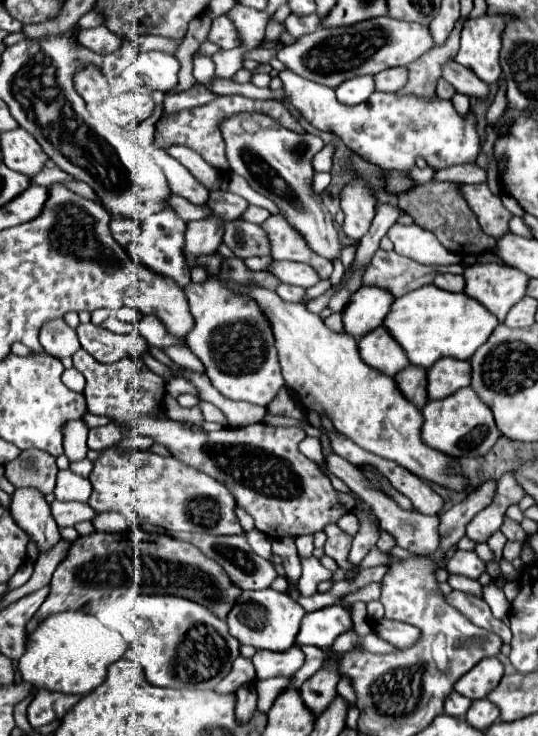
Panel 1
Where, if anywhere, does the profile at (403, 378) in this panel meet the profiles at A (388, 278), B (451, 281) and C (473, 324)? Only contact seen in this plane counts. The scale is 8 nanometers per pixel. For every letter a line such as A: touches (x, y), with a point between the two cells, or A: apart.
A: apart
B: apart
C: touches (418, 365)

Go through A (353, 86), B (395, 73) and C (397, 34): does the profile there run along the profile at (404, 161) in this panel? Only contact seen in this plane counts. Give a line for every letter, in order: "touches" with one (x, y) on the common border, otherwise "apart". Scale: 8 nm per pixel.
A: touches (348, 104)
B: touches (384, 92)
C: touches (310, 80)

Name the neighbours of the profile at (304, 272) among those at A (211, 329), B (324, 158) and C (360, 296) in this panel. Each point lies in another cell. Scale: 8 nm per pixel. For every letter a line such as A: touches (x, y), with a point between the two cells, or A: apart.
A: touches (272, 275)
B: apart
C: apart

